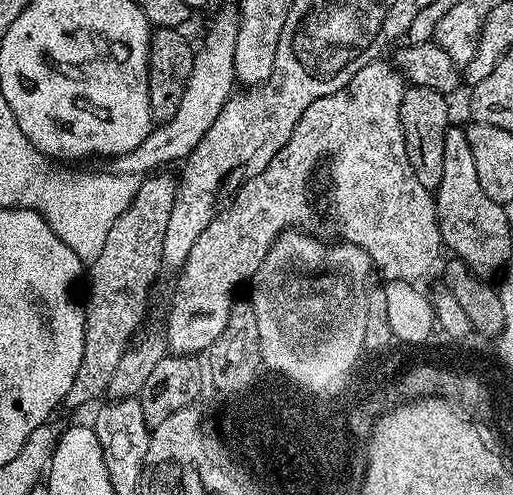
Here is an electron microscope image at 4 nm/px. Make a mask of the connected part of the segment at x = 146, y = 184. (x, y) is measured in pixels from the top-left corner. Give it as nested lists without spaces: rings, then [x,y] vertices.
[[[154,173],[139,182],[136,197],[132,197],[132,205],[128,205],[128,209],[120,213],[116,225],[108,229],[108,241],[104,241],[100,257],[89,264],[90,288],[84,298],[84,361],[80,365],[80,373],[76,373],[72,389],[66,394],[67,408],[82,407],[105,394],[120,357],[143,326],[141,323],[146,315],[146,302],[150,299],[150,286],[158,270],[164,267],[164,233],[168,230],[168,213],[172,213],[178,192],[175,176],[162,174],[166,173]]]

